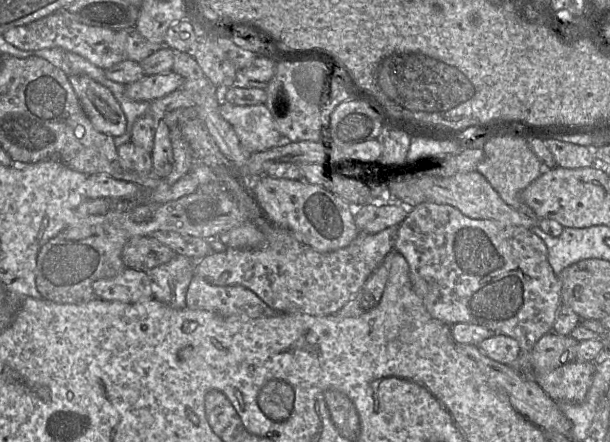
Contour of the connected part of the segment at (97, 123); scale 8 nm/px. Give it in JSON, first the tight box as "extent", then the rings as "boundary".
{"extent":[68,74,126,137],"boundary":[[[84,74],[69,76],[68,80],[84,113],[98,131],[112,137],[125,133],[126,116],[107,87]]]}

